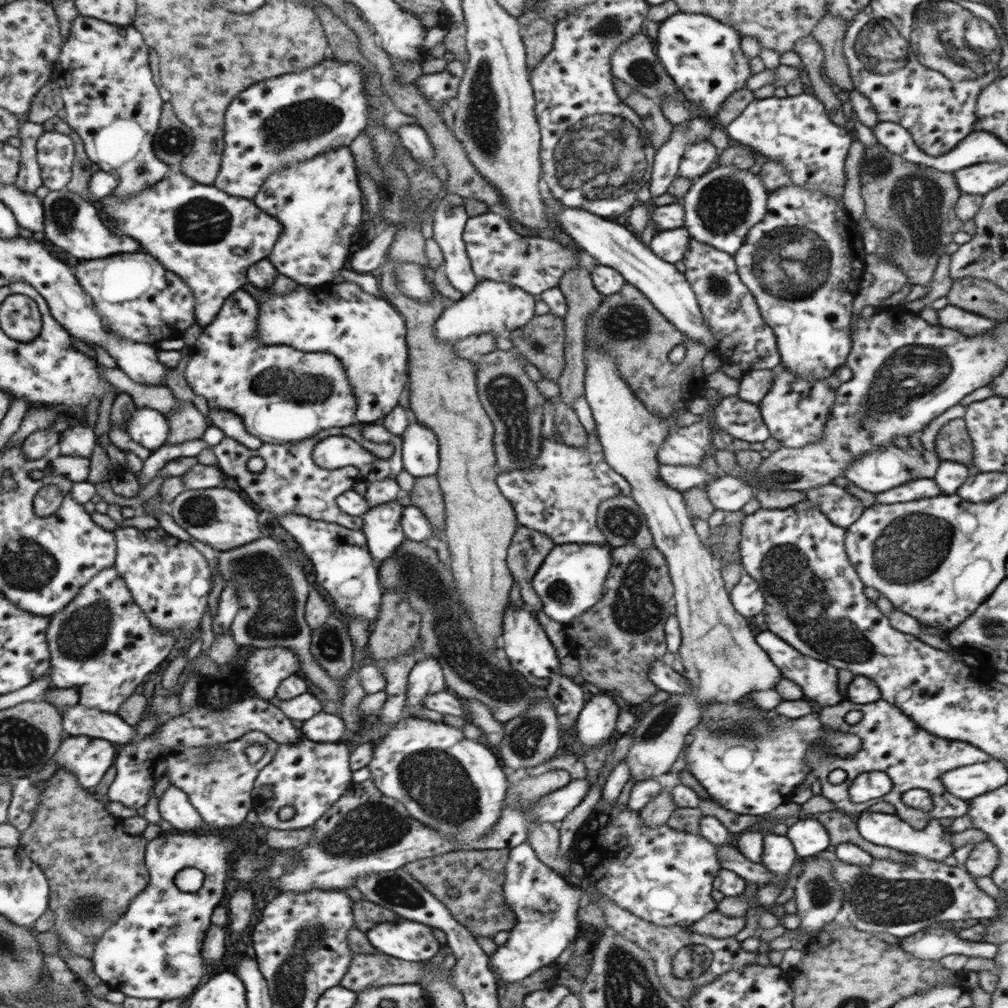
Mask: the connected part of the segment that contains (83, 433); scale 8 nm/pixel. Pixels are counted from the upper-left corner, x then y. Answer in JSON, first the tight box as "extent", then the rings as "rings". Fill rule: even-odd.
{"extent":[58,426,95,460],"rings":[[[69,426],[62,434],[62,442],[58,443],[60,456],[84,457],[90,460],[95,448],[95,440],[92,426]]]}

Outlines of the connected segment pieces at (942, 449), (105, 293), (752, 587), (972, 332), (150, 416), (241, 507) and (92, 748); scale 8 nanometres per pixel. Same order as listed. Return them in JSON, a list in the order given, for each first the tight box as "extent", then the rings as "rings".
[{"extent":[935,418,974,468],"rings":[[[964,418],[948,421],[938,431],[935,440],[936,455],[943,460],[961,462],[973,468],[974,449]]]},{"extent":[75,251,198,346],"rings":[[[139,251],[86,260],[76,266],[75,276],[119,338],[155,346],[161,340],[179,338],[198,319],[192,314],[196,297],[191,287],[150,254]]]},{"extent":[729,572,766,619],"rings":[[[743,572],[738,584],[731,591],[729,597],[733,607],[747,619],[763,612],[766,601],[756,579]]]},{"extent":[937,305,996,336],"rings":[[[947,305],[937,311],[938,325],[956,329],[966,336],[978,336],[995,330],[996,321]]]},{"extent":[125,408,169,451],"rings":[[[137,408],[125,424],[128,436],[150,451],[159,449],[167,444],[169,426],[164,414],[151,408]]]},{"extent":[169,486,260,550],"rings":[[[225,486],[198,490],[186,489],[186,492],[181,492],[170,502],[169,512],[175,523],[192,538],[216,550],[232,550],[260,538],[256,510],[238,492],[228,490]]]},{"extent":[52,736,116,791],"rings":[[[66,736],[52,760],[58,769],[66,767],[79,780],[84,791],[94,790],[108,768],[114,764],[116,748],[111,741],[100,737]]]}]

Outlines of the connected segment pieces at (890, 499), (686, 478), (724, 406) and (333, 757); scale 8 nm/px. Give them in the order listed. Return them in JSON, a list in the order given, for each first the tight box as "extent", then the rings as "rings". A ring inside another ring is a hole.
[{"extent":[875,478,940,504],"rings":[[[919,478],[907,482],[908,484],[902,484],[902,486],[886,490],[886,492],[875,494],[876,502],[880,504],[896,504],[910,500],[932,498],[936,493],[940,494],[940,490],[936,489],[936,484],[931,478]]]},{"extent":[659,464,716,491],"rings":[[[662,464],[659,466],[659,477],[670,488],[687,491],[689,488],[707,485],[708,482],[716,480],[707,474],[703,466],[684,466],[683,464]]]},{"extent":[714,395,770,442],"rings":[[[737,395],[724,397],[714,407],[714,422],[720,430],[746,442],[764,442],[770,438],[759,411],[762,405],[740,400]]]},{"extent":[251,733,353,830],"rings":[[[303,733],[295,745],[279,744],[274,758],[259,772],[255,779],[255,789],[251,792],[253,800],[252,809],[256,811],[259,822],[269,829],[294,830],[314,827],[316,821],[344,795],[344,792],[353,782],[353,772],[349,765],[348,747],[338,743],[315,743]],[[291,806],[294,816],[288,820],[282,820],[279,812],[282,807]]]}]

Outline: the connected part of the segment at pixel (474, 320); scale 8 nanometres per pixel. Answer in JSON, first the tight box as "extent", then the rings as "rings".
{"extent":[433,279,537,343],"rings":[[[482,279],[476,283],[474,290],[459,299],[452,312],[440,316],[436,320],[433,335],[441,342],[457,343],[473,334],[500,335],[506,330],[512,331],[524,326],[535,316],[537,296],[512,286],[507,282]]]}

